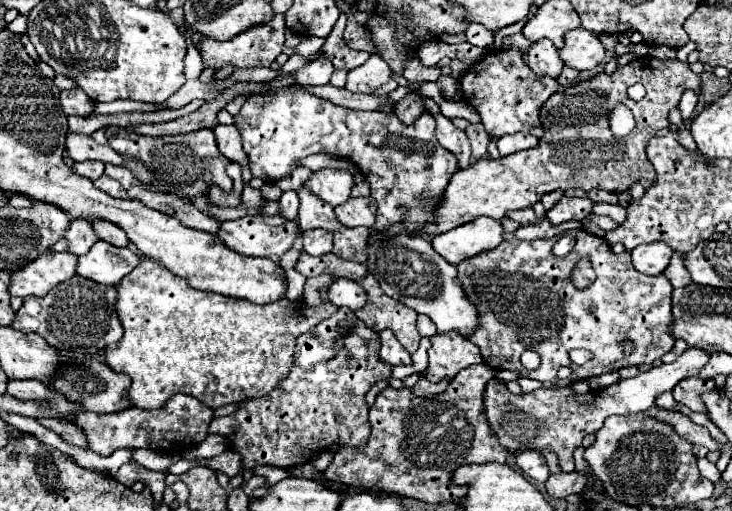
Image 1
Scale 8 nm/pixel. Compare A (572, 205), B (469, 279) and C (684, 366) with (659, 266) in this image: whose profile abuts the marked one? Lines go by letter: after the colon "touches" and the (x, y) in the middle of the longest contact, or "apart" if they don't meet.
A: apart
B: touches (639, 270)
C: apart

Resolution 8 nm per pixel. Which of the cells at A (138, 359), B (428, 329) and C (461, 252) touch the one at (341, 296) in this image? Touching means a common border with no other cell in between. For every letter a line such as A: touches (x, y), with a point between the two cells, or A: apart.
A: touches (329, 300)
B: apart
C: apart

